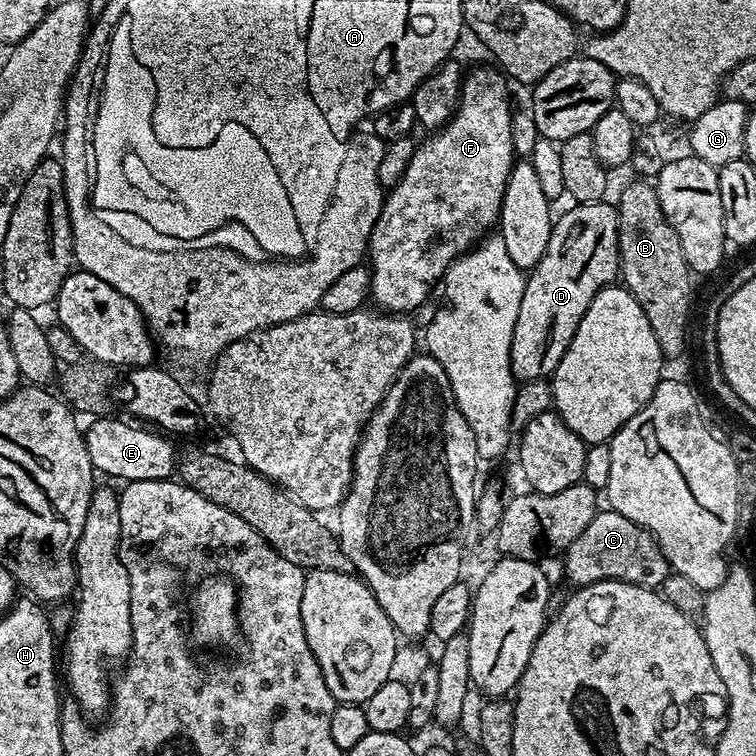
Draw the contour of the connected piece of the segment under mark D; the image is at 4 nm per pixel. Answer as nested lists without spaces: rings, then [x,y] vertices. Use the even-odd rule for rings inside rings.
[[[608,202],[599,204],[576,204],[572,206],[569,212],[564,212],[555,217],[552,233],[550,234],[550,242],[546,246],[546,254],[542,254],[542,258],[537,262],[535,268],[527,273],[524,282],[524,293],[522,294],[522,306],[518,306],[518,322],[514,322],[514,338],[510,342],[510,362],[512,363],[512,372],[516,375],[517,381],[525,380],[543,380],[551,377],[555,372],[558,362],[562,362],[562,354],[566,354],[566,350],[570,346],[570,342],[574,338],[574,334],[578,330],[578,322],[582,322],[582,314],[586,314],[586,310],[590,306],[590,302],[594,302],[594,298],[601,292],[603,288],[615,285],[620,275],[620,251],[618,250],[618,226],[620,225],[620,213],[615,207],[612,208]]]

